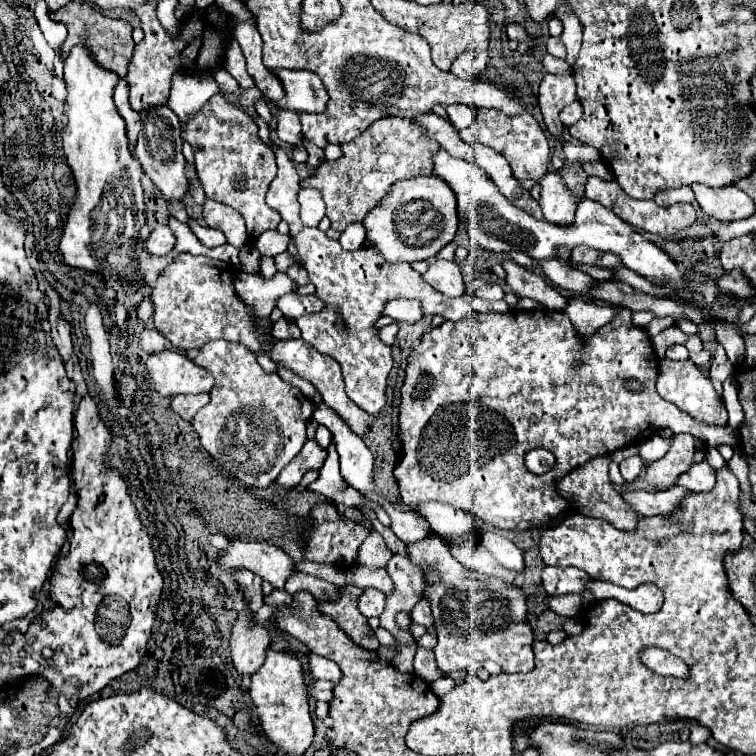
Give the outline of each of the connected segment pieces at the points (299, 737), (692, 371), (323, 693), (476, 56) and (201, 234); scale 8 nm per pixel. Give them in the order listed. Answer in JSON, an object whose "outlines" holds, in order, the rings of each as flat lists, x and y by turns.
{"outlines":[[[269,649,265,665,257,671,255,677,251,677,249,695,267,739,273,745,277,745,283,753,303,755,313,741,313,721,311,721,311,711,307,701,309,695,301,661,283,651]],[[669,359,661,361,657,393,665,401,675,403,681,411,691,415,695,421,701,421,707,425,727,425,727,411,725,411,721,395,713,389,711,379,703,377,703,373,689,359,687,361,669,361]],[[315,681,311,687,311,695,315,701,327,701,331,697,331,687,333,683,329,681]],[[465,51,461,53,453,65,451,65,451,73,459,79,467,79,467,81,473,81,475,77,479,77,479,73,487,67,489,63,489,51]],[[187,219,187,225,189,225,189,229,193,231,193,235,195,235,205,247,219,247,219,245,223,245,223,243,227,241,221,231,211,229,211,227,201,227,195,219]]]}

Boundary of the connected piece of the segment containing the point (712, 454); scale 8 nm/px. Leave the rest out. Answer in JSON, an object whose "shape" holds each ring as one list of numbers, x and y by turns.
{"shape":[[709,447,707,449,706,460,709,465,713,467,716,471,726,464,725,460,723,459,723,457,721,457,720,453,715,447]]}

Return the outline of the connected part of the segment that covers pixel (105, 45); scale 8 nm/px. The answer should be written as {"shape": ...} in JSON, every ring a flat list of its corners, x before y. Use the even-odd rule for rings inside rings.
{"shape":[[67,5,57,9,55,13,51,13,51,19,57,23,63,23,69,31,63,47,63,59,69,55,73,45,83,45,91,51,91,57,95,59,95,63,107,71,117,73,119,77,125,77,125,67,129,65,129,55,133,55,133,39,131,39,131,25,119,19,109,19,105,15,101,15,97,9,93,9,91,5]]}

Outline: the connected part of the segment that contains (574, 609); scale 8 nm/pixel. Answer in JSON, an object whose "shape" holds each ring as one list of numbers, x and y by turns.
{"shape":[[563,595,563,597,547,597,547,607,563,617,575,617,581,609,583,601,579,595]]}

